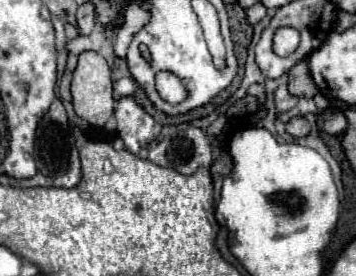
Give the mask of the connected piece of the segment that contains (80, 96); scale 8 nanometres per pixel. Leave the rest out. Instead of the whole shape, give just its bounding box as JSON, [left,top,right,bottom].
[71,51,115,127]

